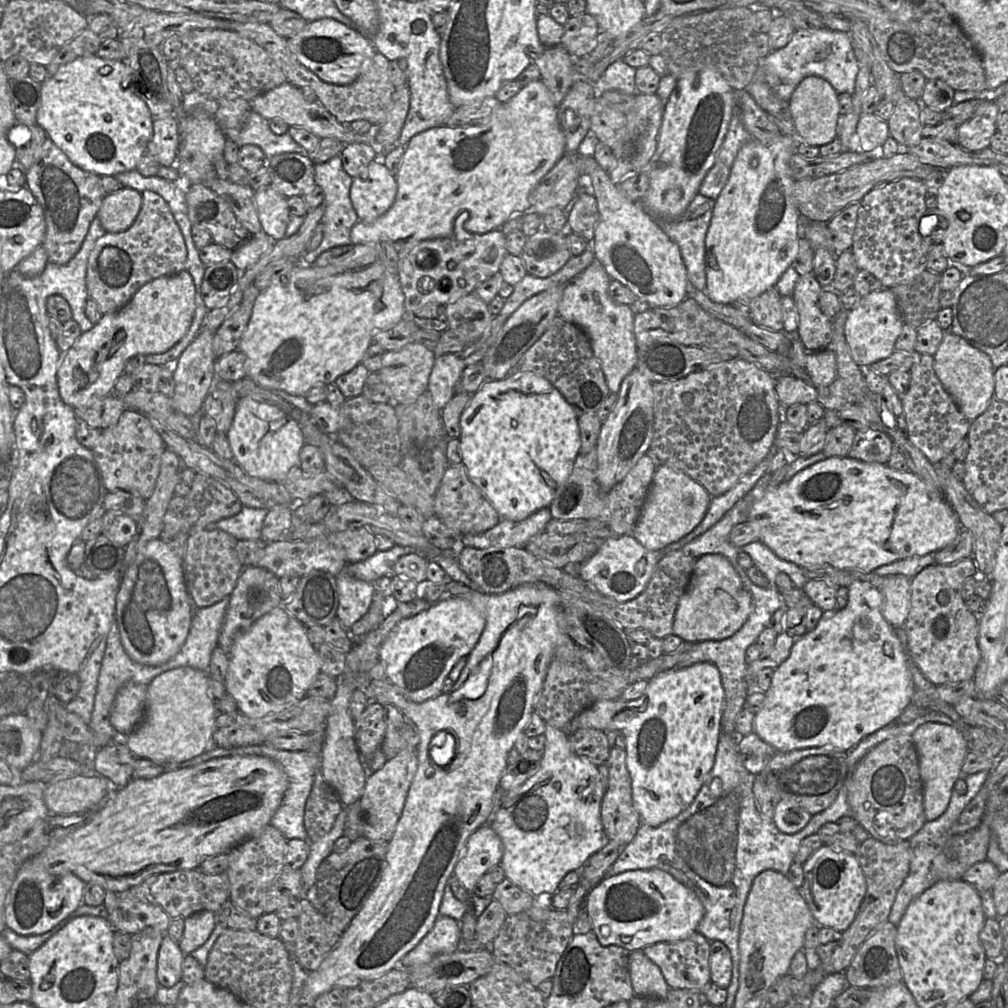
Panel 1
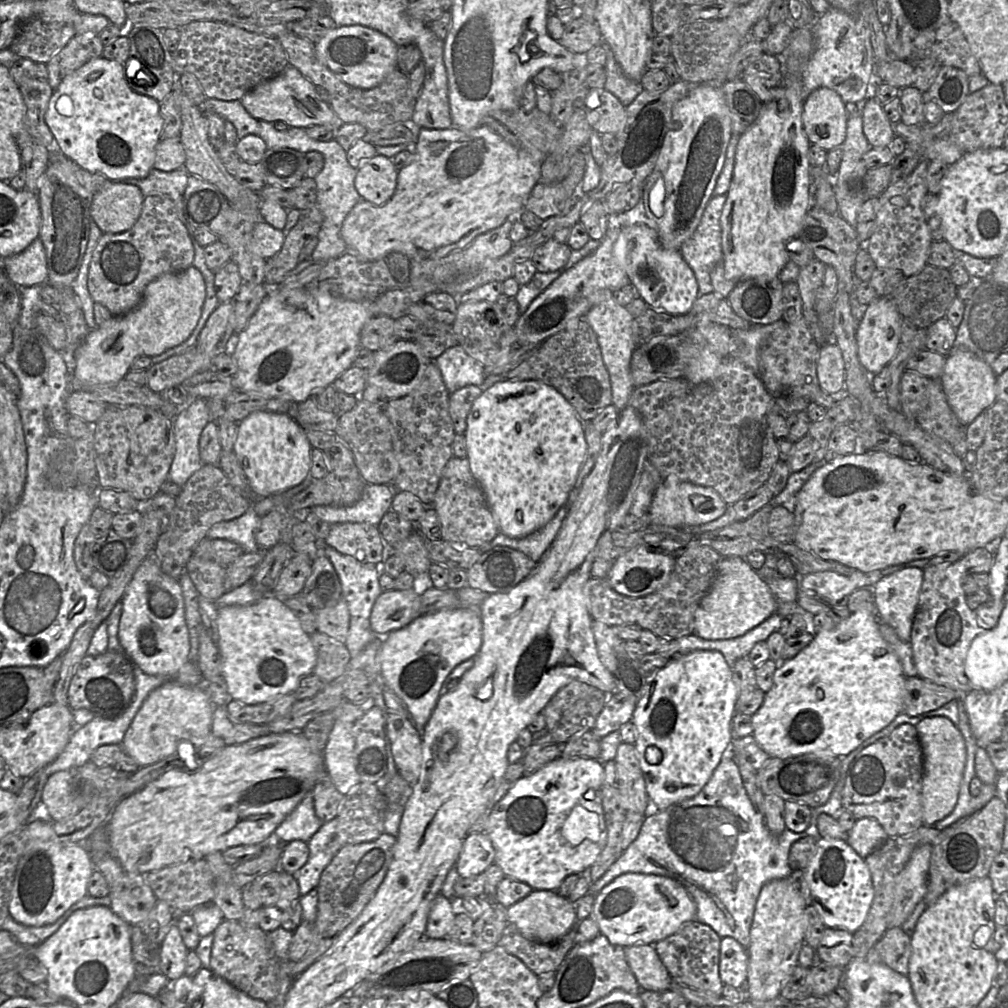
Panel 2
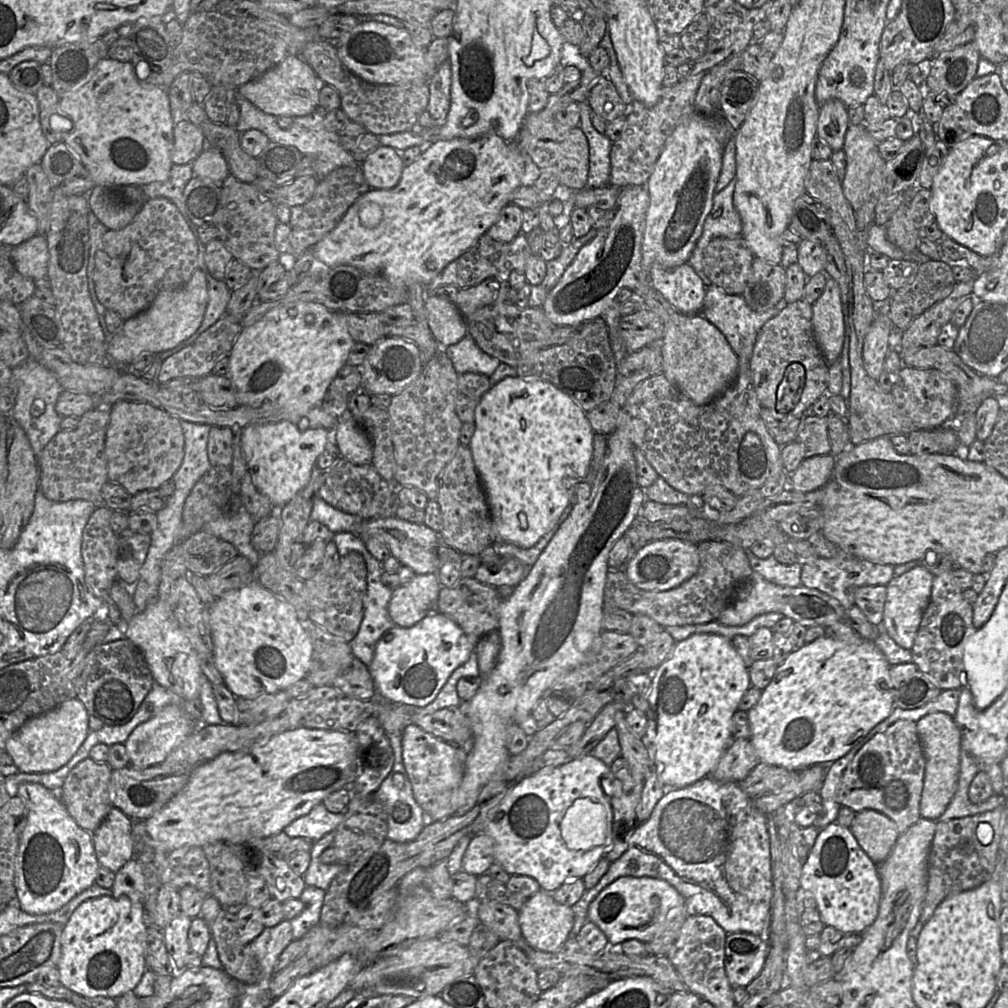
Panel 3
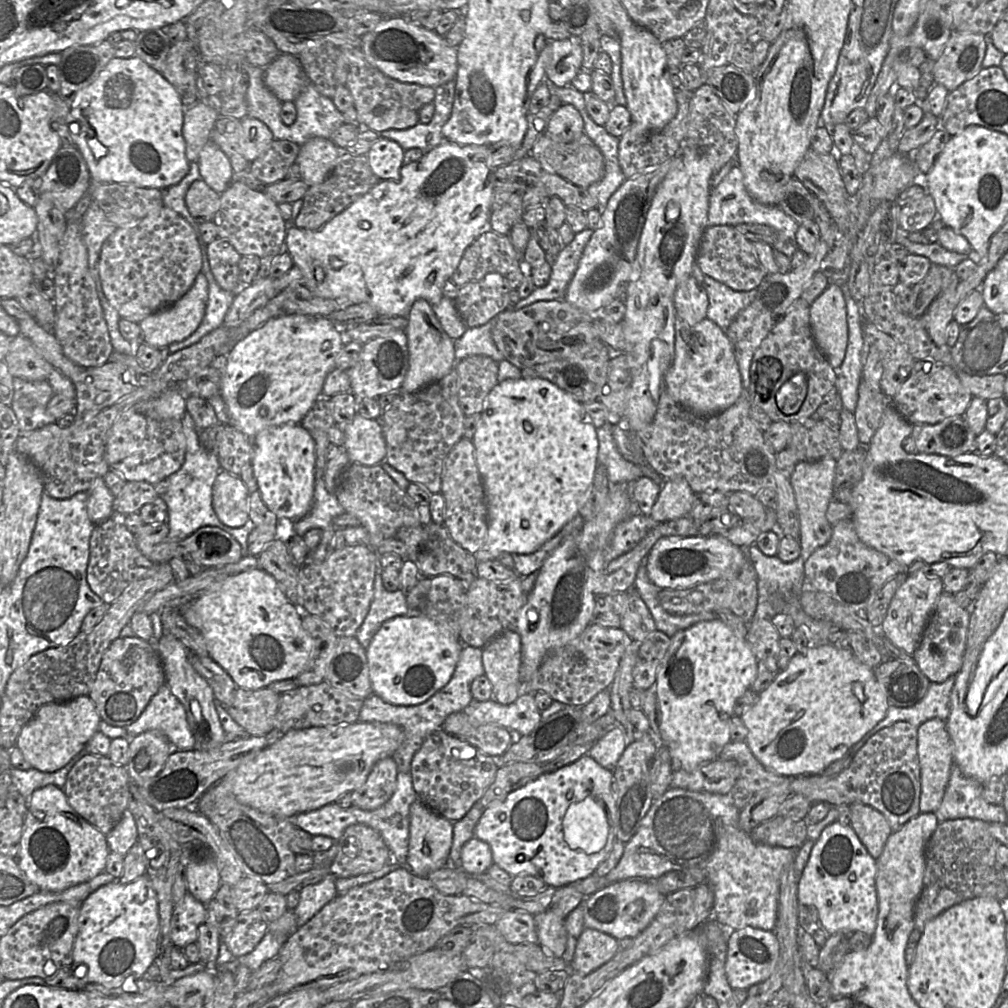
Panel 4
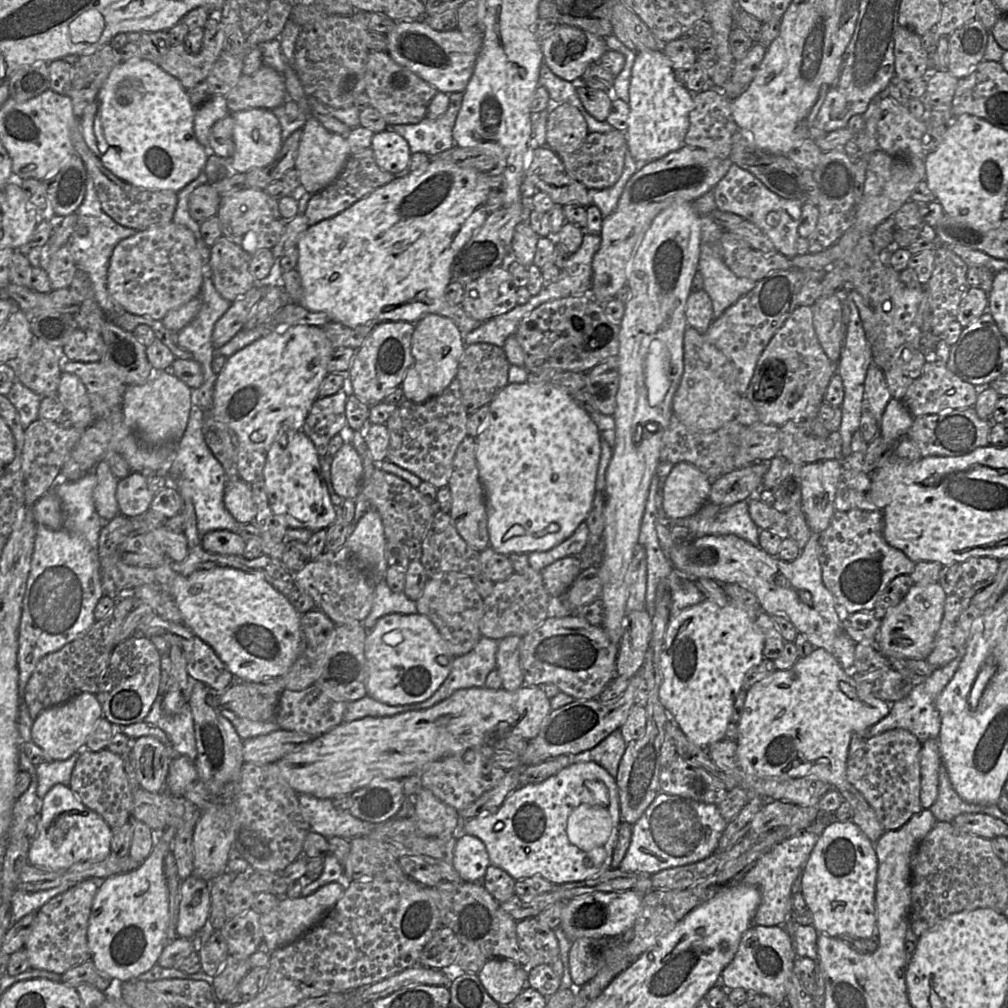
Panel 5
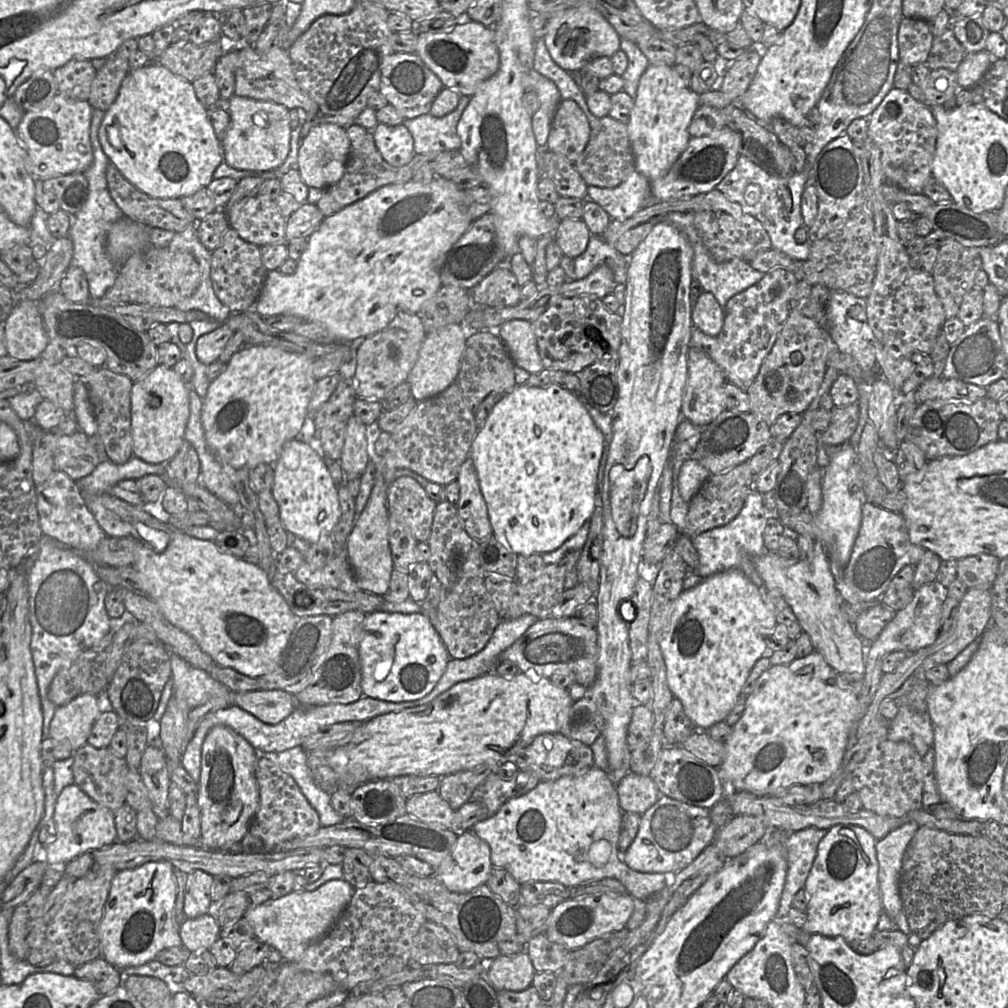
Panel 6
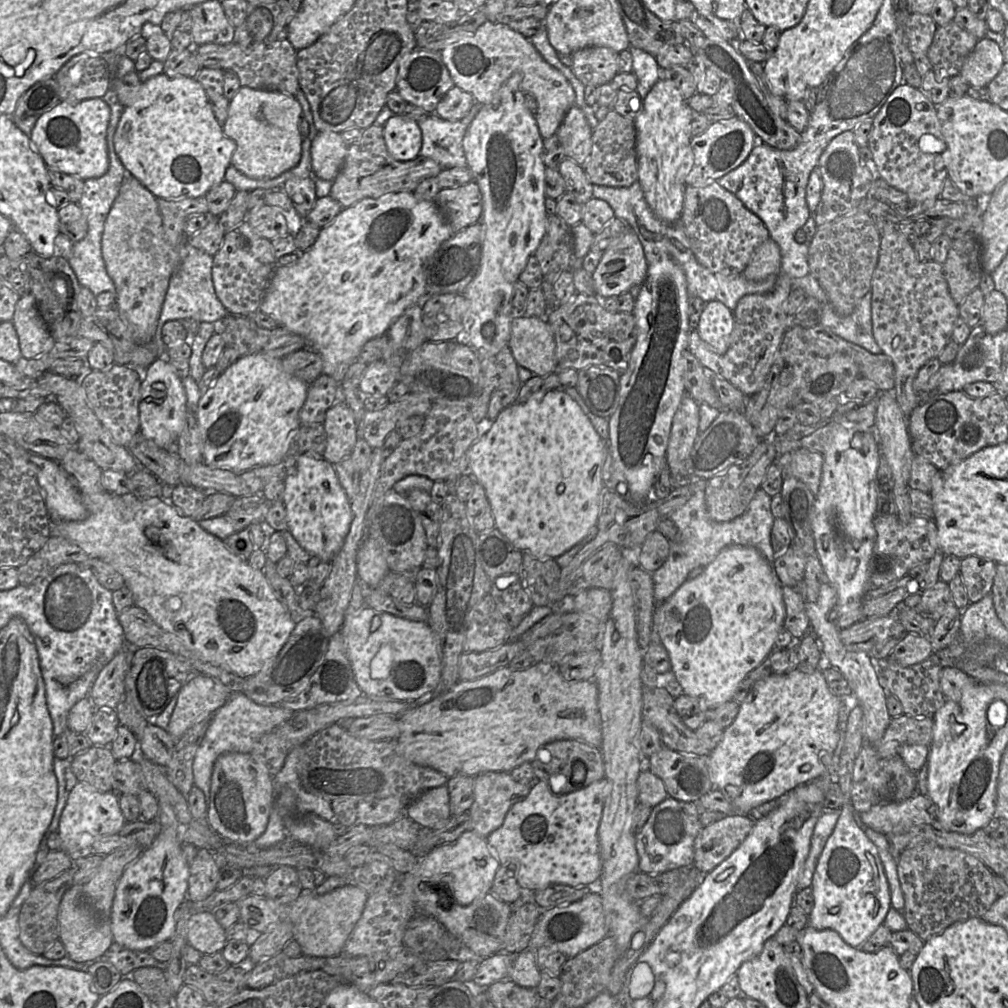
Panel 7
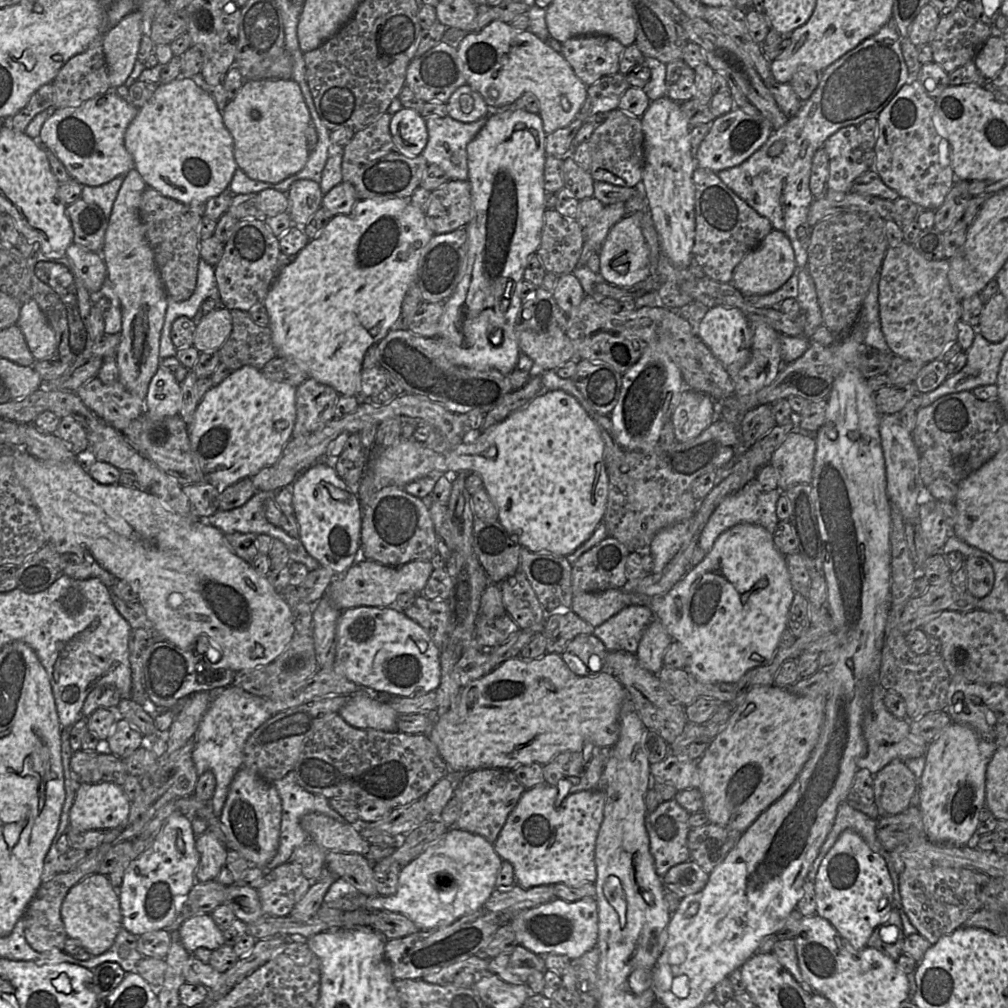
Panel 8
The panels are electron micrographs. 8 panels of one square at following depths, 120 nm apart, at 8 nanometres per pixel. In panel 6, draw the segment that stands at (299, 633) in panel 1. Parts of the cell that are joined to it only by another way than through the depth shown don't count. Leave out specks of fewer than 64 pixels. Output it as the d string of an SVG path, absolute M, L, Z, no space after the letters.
M171 527L175 530L169 530L168 546L162 552L153 550L148 544L135 542L135 560L132 566L140 577L144 594L157 603L170 623L191 635L216 664L232 668L252 678L259 678L273 671L299 618L291 611L283 596L272 586L267 573L259 565L220 551L214 541L198 539L188 535L185 531Z

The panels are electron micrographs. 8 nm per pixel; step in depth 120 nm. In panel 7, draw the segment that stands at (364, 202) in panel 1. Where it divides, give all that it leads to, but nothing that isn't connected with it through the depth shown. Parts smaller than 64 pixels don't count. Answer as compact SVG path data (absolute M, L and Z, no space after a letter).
M404 114L393 115L383 125L385 144L396 160L409 161L420 155L422 131L417 121Z

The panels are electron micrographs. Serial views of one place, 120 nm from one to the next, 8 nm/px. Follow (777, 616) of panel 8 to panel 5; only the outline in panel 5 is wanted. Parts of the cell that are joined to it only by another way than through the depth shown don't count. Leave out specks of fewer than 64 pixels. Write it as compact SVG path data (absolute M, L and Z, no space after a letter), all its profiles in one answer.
M705 599L671 618L660 655L662 682L659 698L667 713L693 744L707 749L723 739L745 675L764 659L763 646L764 639L756 628L754 619L732 603L719 606Z

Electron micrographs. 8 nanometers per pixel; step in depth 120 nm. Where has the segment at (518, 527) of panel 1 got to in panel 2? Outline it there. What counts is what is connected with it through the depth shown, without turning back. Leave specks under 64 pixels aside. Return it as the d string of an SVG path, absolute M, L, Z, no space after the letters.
M568 505L561 507L555 516L542 528L523 538L510 537L502 532L488 544L482 547L472 547L481 549L482 552L497 546L508 546L517 549L532 560L540 562L546 552L556 539L564 519L568 513Z

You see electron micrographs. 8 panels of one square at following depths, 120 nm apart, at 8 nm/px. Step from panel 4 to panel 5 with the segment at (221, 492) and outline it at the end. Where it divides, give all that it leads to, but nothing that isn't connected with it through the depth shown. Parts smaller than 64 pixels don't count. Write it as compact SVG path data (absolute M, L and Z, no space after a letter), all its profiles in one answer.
M239 478L235 481L228 481L224 491L225 508L236 521L244 524L252 523L257 512L250 484Z

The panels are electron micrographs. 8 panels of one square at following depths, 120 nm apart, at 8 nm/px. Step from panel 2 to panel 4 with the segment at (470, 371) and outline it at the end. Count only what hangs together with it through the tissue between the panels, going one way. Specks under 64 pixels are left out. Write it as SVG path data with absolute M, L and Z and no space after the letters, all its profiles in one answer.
M494 318L484 325L467 328L460 338L454 340L456 363L472 355L484 355L501 362L504 357L492 338L493 326Z

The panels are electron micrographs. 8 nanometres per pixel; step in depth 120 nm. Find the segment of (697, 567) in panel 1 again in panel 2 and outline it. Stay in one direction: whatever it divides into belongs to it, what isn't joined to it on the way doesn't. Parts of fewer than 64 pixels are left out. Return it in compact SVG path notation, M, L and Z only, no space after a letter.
M725 556L720 559L710 590L701 600L694 618L694 634L706 640L725 640L744 635L776 613L778 600L769 585L753 569L745 557Z

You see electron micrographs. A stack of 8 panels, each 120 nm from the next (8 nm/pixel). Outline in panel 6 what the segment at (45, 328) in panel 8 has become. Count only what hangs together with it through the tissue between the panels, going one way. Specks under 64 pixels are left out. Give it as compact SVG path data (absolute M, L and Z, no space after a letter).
M38 302L15 304L4 321L7 355L21 361L39 357L49 344Z

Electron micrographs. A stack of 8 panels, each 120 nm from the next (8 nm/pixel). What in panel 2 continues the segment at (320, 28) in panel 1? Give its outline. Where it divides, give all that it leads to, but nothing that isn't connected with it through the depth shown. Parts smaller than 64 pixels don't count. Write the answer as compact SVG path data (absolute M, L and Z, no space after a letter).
M337 26L314 43L319 60L347 85L370 89L397 68L398 46L381 32L361 26Z

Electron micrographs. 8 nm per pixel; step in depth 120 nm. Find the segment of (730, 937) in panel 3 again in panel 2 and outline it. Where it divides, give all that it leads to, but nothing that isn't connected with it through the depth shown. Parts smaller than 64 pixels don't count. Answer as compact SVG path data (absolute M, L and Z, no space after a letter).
M730 937L720 940L719 977L723 985L739 989L747 980L748 952Z

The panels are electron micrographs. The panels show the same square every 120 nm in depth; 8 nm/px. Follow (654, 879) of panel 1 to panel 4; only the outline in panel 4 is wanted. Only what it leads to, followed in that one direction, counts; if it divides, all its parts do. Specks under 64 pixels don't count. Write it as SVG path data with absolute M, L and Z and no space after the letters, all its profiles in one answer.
M626 879L609 884L583 900L584 927L599 930L617 940L635 938L654 919L665 897L645 879Z

